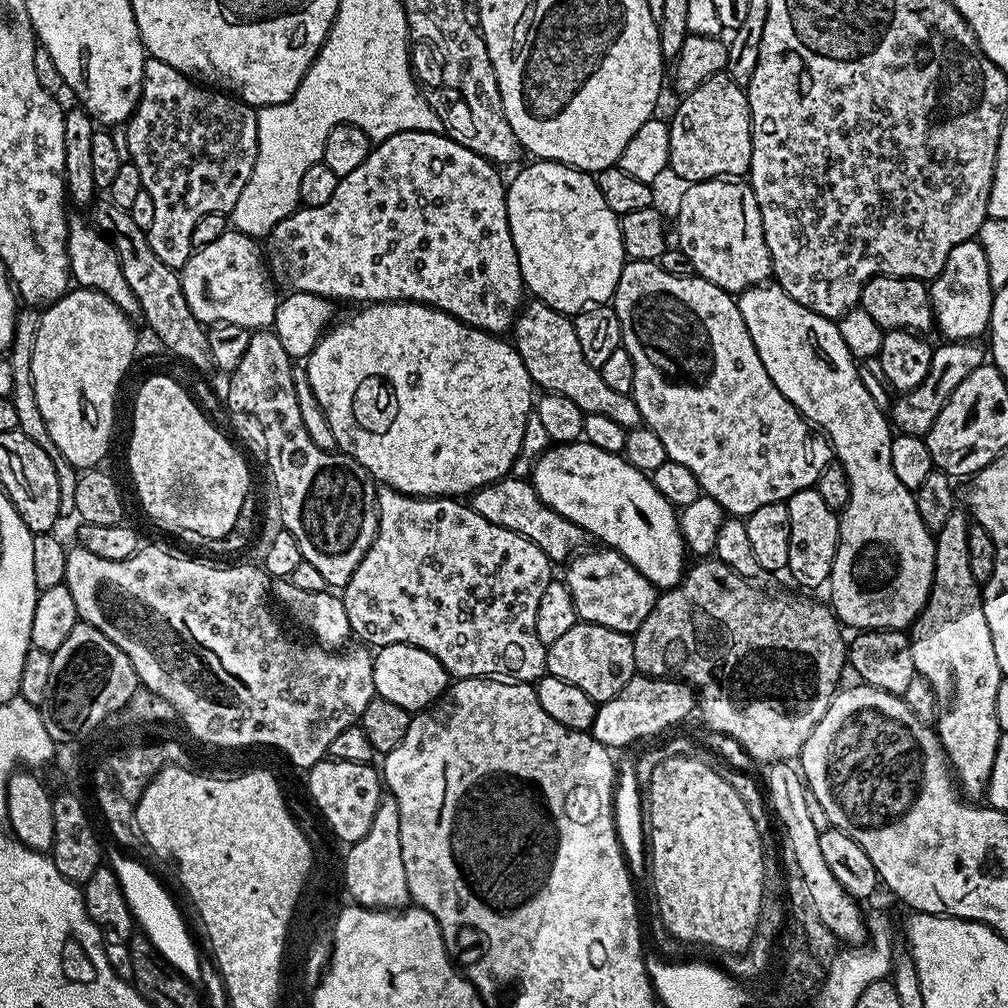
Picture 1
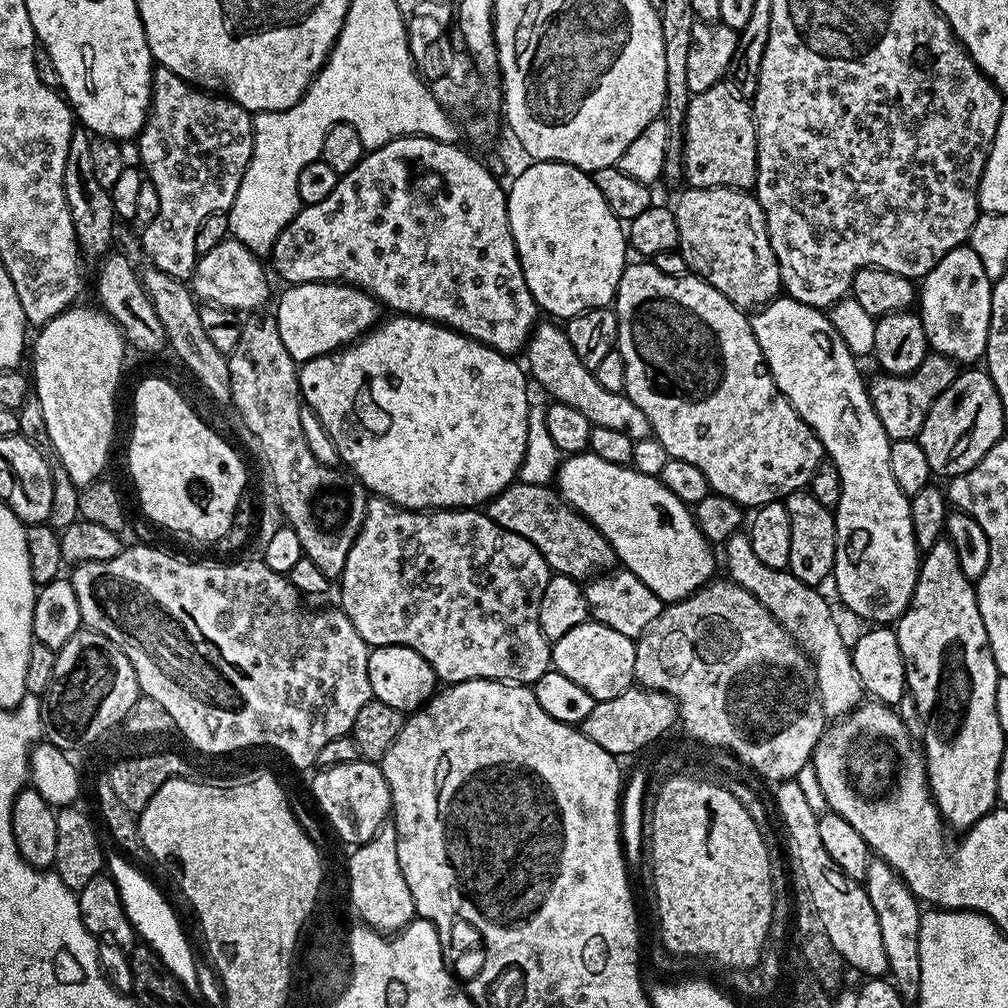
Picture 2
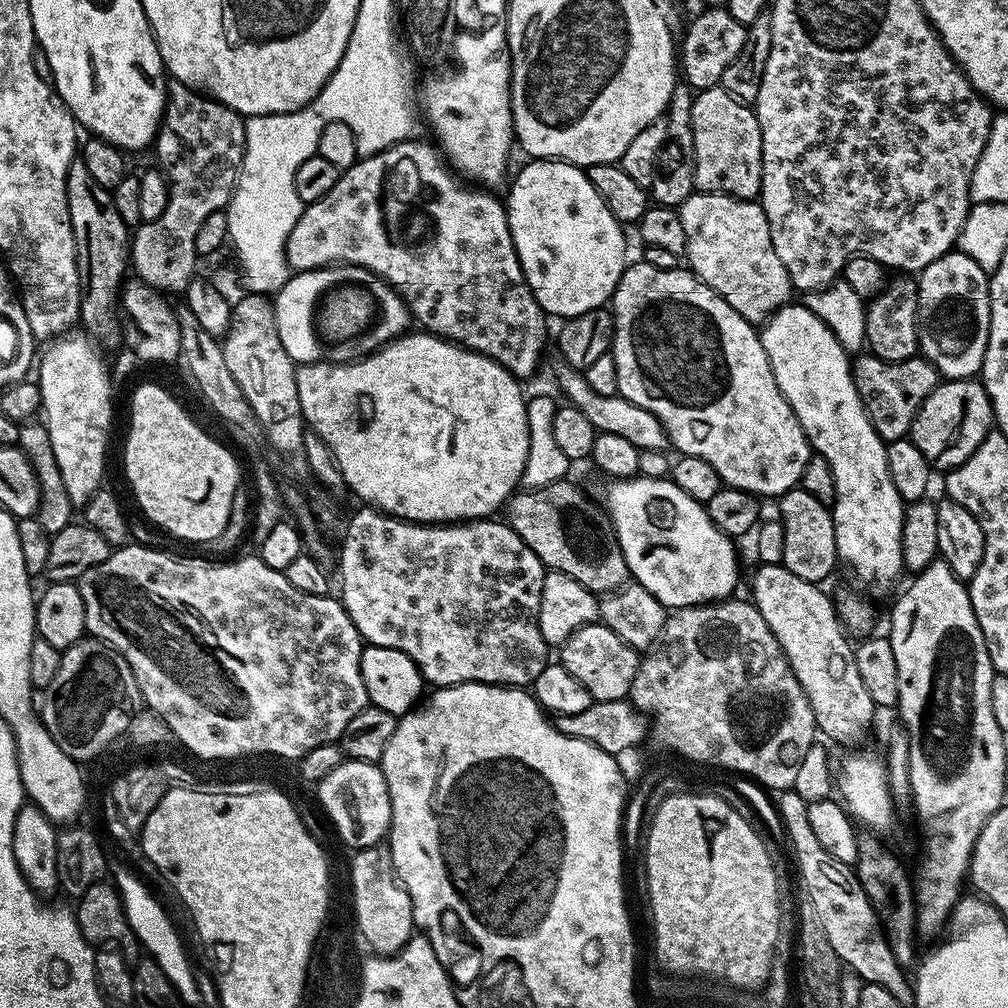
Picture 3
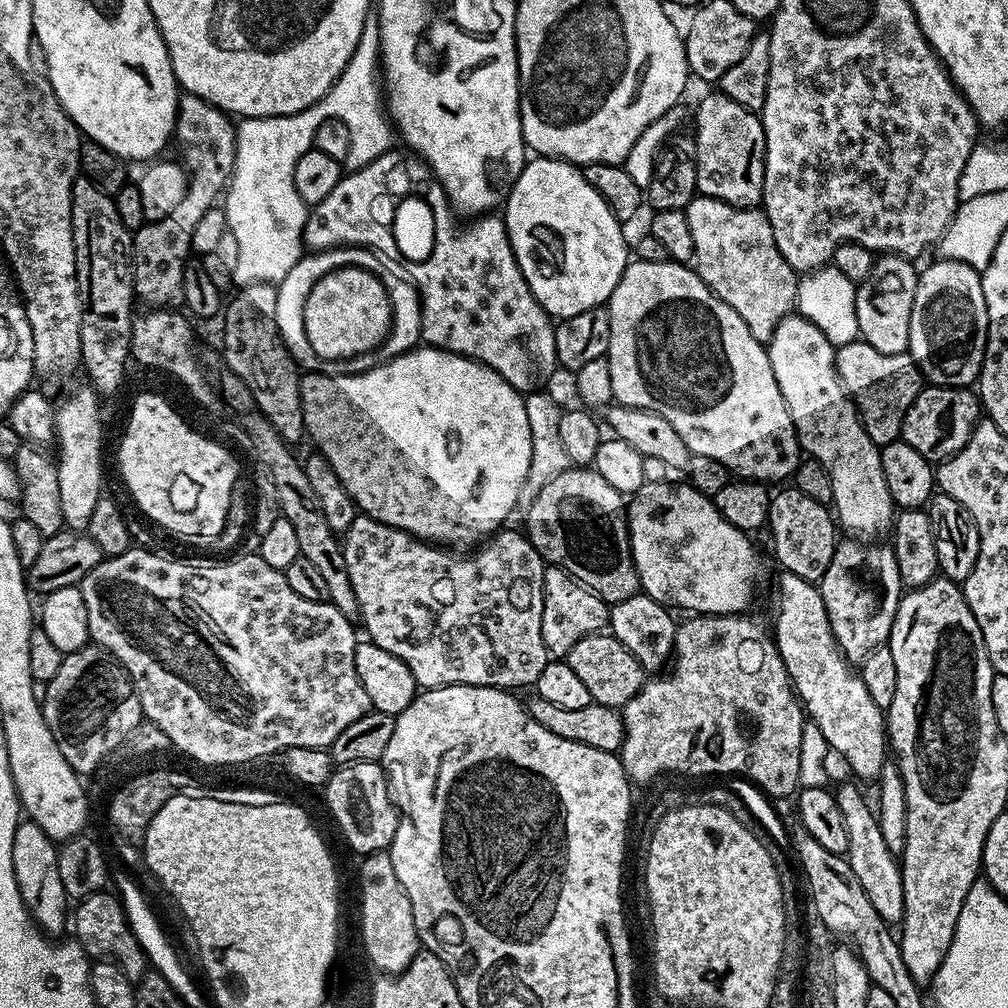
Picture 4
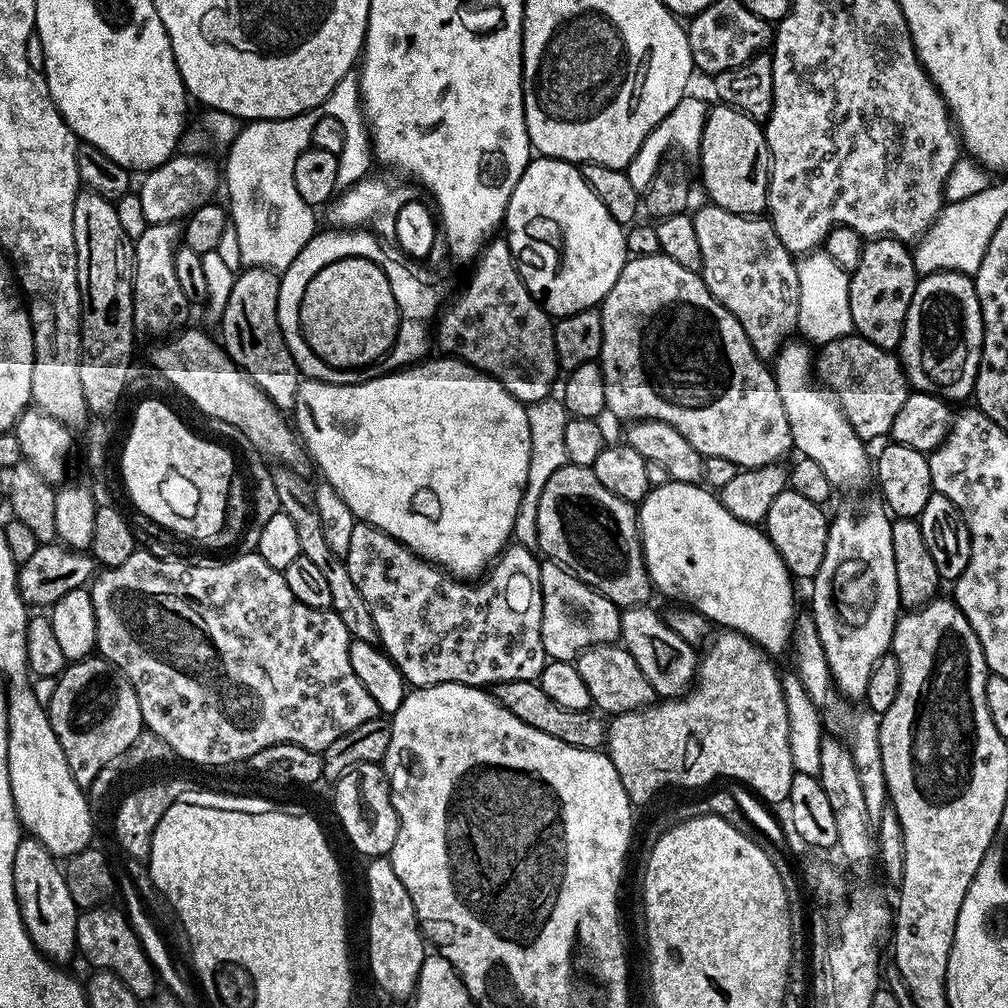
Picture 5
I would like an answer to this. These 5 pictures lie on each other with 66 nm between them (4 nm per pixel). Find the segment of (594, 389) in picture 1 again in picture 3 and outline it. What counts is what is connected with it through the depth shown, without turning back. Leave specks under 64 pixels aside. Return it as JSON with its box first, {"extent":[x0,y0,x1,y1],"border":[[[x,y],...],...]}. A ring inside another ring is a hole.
{"extent":[556,364,669,452],"border":[[[565,364],[559,365],[559,367],[556,372],[556,380],[566,396],[564,398],[575,408],[582,410],[582,414],[586,414],[590,426],[594,426],[597,432],[619,434],[631,442],[634,447],[639,448],[641,452],[646,450],[663,452],[669,447],[668,436],[664,433],[662,422],[658,422],[658,418],[654,418],[654,414],[650,410],[642,410],[642,406],[634,406],[618,394],[614,396],[594,394],[594,390],[590,390],[590,382],[586,382],[583,371]]]}

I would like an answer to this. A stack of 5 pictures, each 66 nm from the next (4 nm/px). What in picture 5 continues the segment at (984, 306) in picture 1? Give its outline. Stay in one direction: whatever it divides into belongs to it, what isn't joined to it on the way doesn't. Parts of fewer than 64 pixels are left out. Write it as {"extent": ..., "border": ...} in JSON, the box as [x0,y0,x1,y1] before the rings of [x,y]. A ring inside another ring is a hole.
{"extent":[898,272,984,402],"border":[[[932,272],[916,281],[914,298],[904,319],[904,333],[900,339],[898,355],[908,375],[908,383],[917,392],[942,396],[949,402],[964,400],[973,395],[976,375],[980,369],[980,355],[984,345],[984,323],[978,302],[975,279],[961,272]]]}

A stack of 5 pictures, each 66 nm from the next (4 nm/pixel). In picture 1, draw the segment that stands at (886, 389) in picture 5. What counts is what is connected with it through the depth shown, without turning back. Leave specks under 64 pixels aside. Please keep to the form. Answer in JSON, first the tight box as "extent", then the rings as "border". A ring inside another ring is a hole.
{"extent":[890,342,986,436],"border":[[[940,342],[940,345],[937,343],[933,347],[928,376],[914,390],[899,393],[892,404],[892,412],[890,408],[891,423],[903,435],[927,436],[930,426],[934,426],[934,418],[938,418],[938,410],[946,406],[950,394],[958,390],[962,378],[966,378],[966,374],[978,370],[978,366],[986,363],[985,349],[983,352],[978,345],[976,342]]]}

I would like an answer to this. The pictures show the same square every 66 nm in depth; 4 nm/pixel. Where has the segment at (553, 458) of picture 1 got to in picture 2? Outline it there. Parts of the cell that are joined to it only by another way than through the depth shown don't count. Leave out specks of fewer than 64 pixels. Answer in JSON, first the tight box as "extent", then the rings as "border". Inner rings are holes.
{"extent":[555,450,718,602],"border":[[[590,450],[569,455],[561,463],[555,477],[555,487],[564,503],[569,504],[601,532],[616,552],[616,559],[627,571],[633,572],[643,584],[650,586],[654,594],[662,602],[685,600],[693,592],[700,591],[713,579],[718,560],[712,557],[713,545],[700,533],[696,525],[693,509],[683,504],[660,479],[647,476],[631,466],[606,462],[606,458],[598,458]]]}

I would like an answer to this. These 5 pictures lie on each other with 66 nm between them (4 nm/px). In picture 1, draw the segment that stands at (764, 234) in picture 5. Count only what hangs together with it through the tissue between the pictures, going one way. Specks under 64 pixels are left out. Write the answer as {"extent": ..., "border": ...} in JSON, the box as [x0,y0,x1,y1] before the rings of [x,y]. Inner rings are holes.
{"extent":[674,178,773,294],"border":[[[721,178],[688,184],[685,189],[676,212],[674,240],[682,254],[690,258],[693,273],[733,294],[769,283],[773,275],[772,255],[766,246],[762,214],[751,183]]]}

